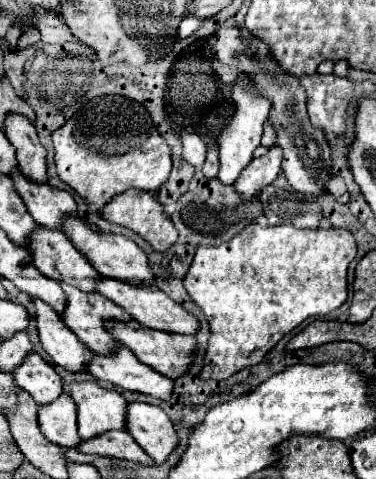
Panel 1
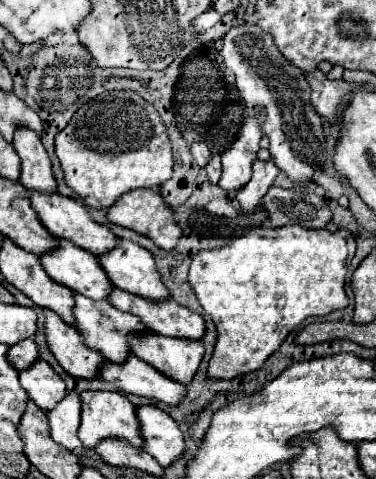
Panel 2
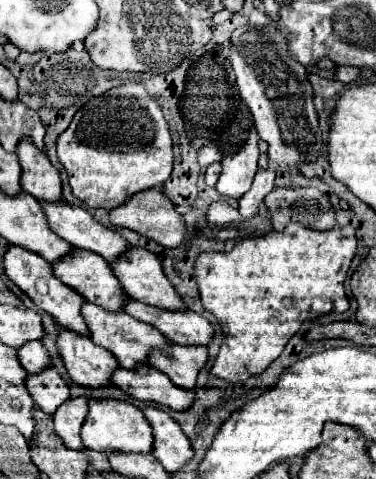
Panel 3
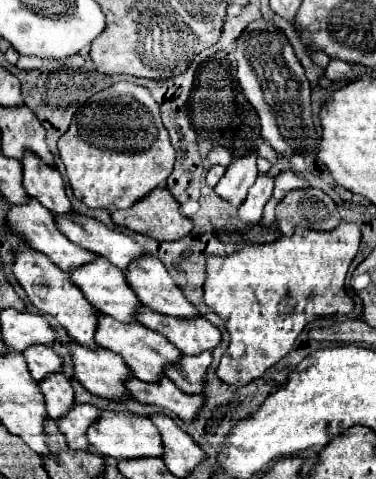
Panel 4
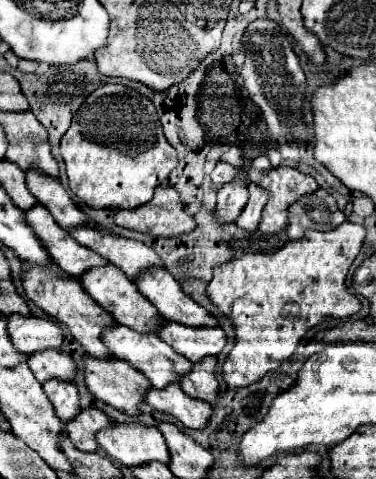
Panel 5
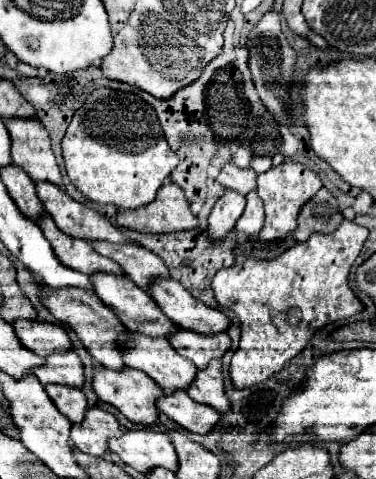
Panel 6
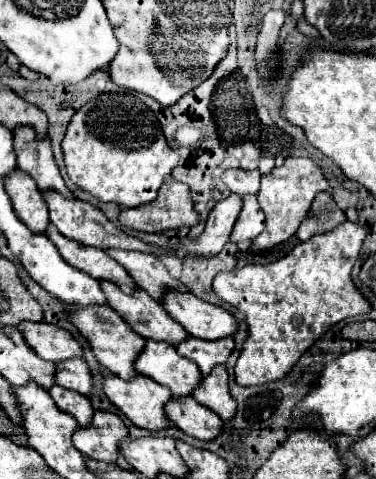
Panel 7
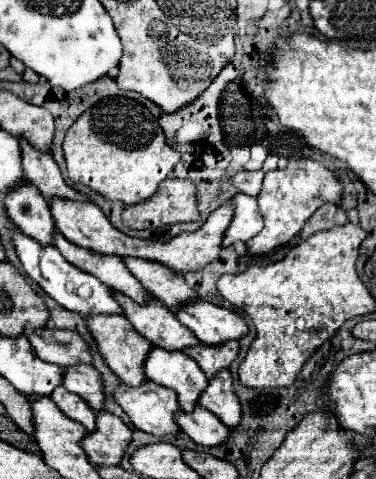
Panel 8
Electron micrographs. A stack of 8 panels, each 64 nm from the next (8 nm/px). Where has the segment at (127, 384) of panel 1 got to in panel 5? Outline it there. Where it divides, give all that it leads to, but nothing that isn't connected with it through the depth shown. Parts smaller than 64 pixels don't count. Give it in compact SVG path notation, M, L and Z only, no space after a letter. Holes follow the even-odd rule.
M168 384L168 388L150 388L144 392L146 404L152 408L176 416L186 428L204 428L212 406L208 402L190 398L180 390L178 384Z

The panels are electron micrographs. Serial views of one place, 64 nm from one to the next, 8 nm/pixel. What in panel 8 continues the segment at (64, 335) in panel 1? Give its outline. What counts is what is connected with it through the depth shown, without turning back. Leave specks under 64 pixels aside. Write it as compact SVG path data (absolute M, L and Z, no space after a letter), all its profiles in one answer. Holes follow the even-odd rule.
M152 380L140 386L118 384L114 390L114 400L142 432L164 438L180 430L174 422L174 412L180 406L176 392L170 388L164 388Z

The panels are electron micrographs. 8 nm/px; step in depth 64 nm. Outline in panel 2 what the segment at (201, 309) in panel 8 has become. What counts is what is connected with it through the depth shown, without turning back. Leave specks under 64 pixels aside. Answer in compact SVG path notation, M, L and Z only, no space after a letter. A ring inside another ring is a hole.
M120 238L120 244L116 244L112 252L98 256L98 260L114 286L150 300L170 296L156 272L154 258L146 248Z

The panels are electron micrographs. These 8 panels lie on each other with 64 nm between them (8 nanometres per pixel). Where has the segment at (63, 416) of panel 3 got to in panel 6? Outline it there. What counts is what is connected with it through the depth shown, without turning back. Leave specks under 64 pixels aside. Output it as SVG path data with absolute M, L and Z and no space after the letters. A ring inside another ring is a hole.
M88 408L84 420L72 426L70 440L74 446L86 454L102 456L108 450L108 440L122 434L122 426L118 420L100 408Z

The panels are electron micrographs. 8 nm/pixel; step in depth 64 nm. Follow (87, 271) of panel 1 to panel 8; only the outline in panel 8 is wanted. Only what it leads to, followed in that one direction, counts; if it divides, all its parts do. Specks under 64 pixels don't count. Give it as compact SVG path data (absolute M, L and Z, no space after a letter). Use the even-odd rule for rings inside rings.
M114 292L114 296L120 308L124 308L124 316L128 318L128 322L154 346L166 350L182 350L186 346L200 344L196 336L192 336L192 332L188 332L188 328L184 328L176 320L176 316L156 298L148 300L148 304L136 304L132 298L120 292Z

